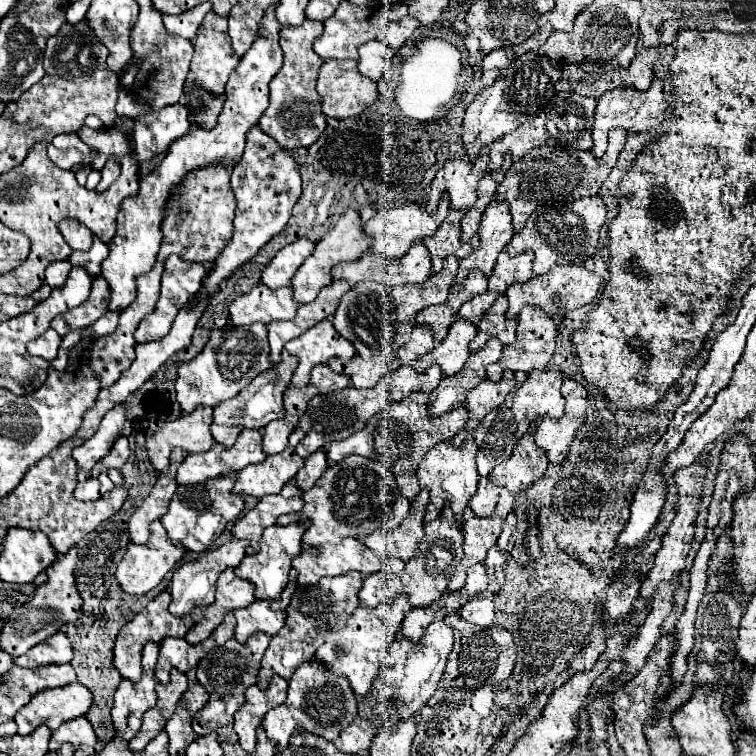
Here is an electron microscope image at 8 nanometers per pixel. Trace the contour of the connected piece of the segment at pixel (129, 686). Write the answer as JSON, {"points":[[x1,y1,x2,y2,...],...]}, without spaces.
{"points":[[145,673,139,683,131,683,127,679,121,681,117,693,115,693,115,703,111,709,111,719,113,719,113,727,117,733,123,733,127,727,127,717,129,713,137,713,143,715,147,709,151,709,157,701,155,695,155,677,153,673]]}

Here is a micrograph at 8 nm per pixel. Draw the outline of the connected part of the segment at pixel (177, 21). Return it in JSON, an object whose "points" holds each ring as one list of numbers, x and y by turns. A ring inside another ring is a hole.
{"points":[[199,3,193,9,181,13,181,15,163,15,162,20,165,23,167,33,177,35,177,37,185,37,189,41,195,41,195,33,203,21,203,17,211,11,211,5,207,3]]}

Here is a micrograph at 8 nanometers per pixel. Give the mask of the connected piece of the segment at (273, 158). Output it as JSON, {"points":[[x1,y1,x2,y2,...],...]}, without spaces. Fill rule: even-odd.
{"points":[[259,127,249,129,247,133,247,145,241,163,231,173,231,185,233,193,237,197,237,211,233,219,233,237,223,247,223,253,213,261,213,267,209,269,207,277,203,279,203,285,199,293,193,297,191,305,203,303,213,293,219,291,219,287,233,277,235,271,239,271,245,263,251,261,251,257,269,243,275,235,283,231,291,217,291,209,301,197,301,173,299,165,295,163,293,155,279,147,275,139,271,139,267,133,263,133]]}

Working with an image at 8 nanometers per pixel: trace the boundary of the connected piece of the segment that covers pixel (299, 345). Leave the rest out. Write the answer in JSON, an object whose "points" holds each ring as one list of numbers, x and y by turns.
{"points":[[329,319,311,327,297,339,291,339,285,349,299,359,299,367,291,379,291,385,295,387,305,387,309,383,309,373,315,365,327,363,331,357,351,359,355,355,351,343,333,329]]}

